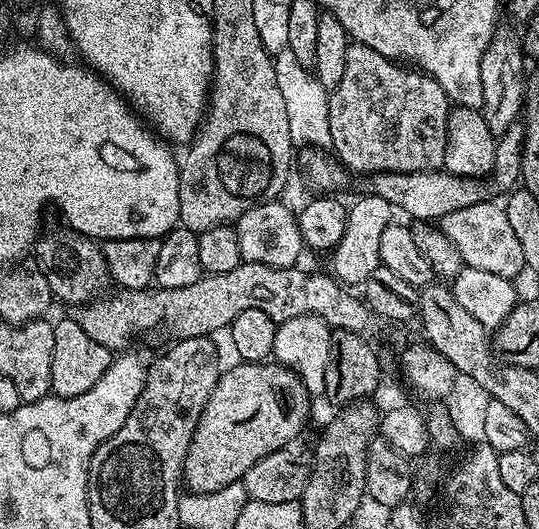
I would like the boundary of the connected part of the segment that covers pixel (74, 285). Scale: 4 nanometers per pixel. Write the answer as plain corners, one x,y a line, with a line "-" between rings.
69,230
50,232
45,236
46,233
33,245
32,252
38,255
38,271
48,278
51,297
73,306
88,305
99,299
106,292
106,284
111,283
110,267
106,265
101,247
89,236
81,236
79,232

